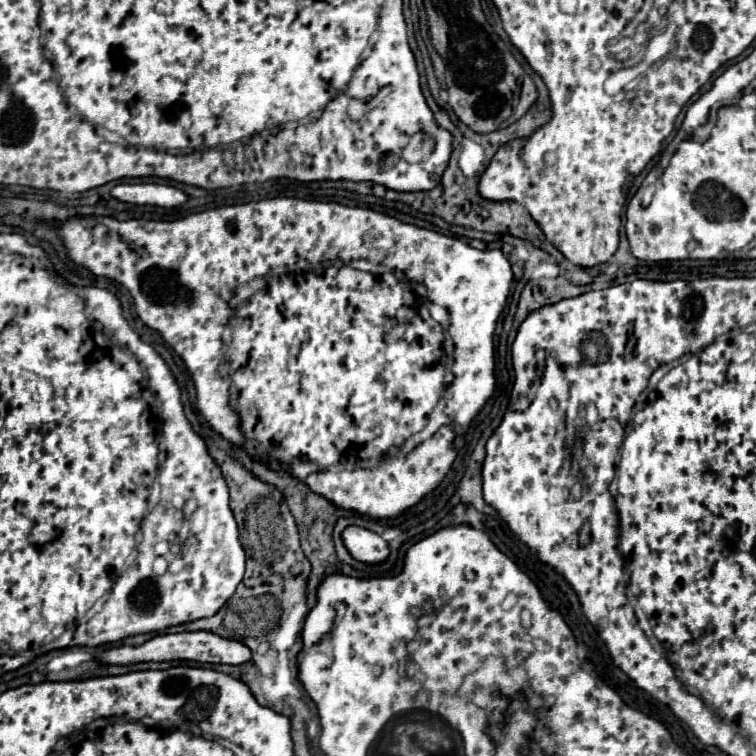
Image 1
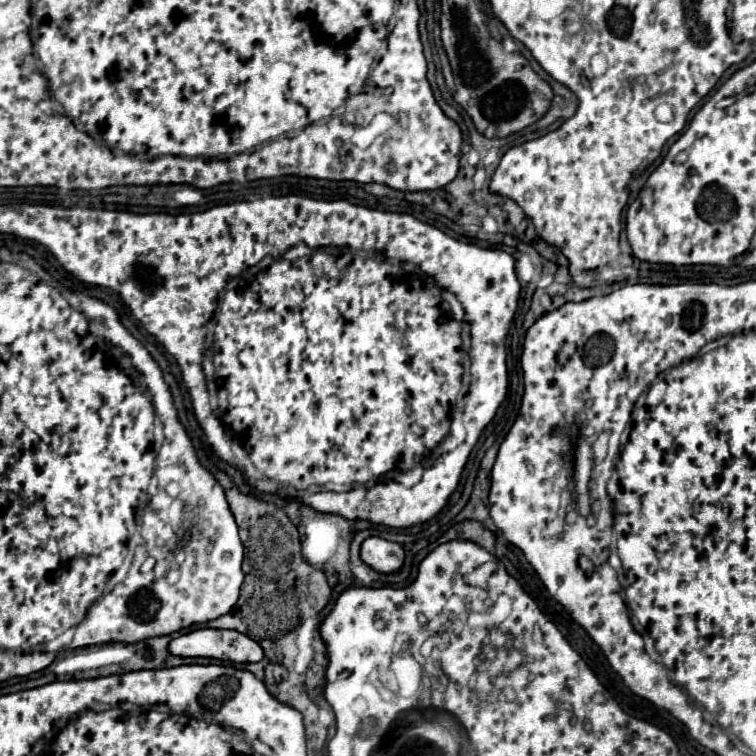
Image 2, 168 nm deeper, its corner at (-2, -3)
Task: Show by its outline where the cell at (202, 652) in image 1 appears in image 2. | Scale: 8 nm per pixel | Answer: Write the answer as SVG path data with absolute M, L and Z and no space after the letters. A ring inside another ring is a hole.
M203 628L187 632L169 642L169 652L183 658L215 658L237 664L259 662L263 658L261 646L249 636L235 630Z

